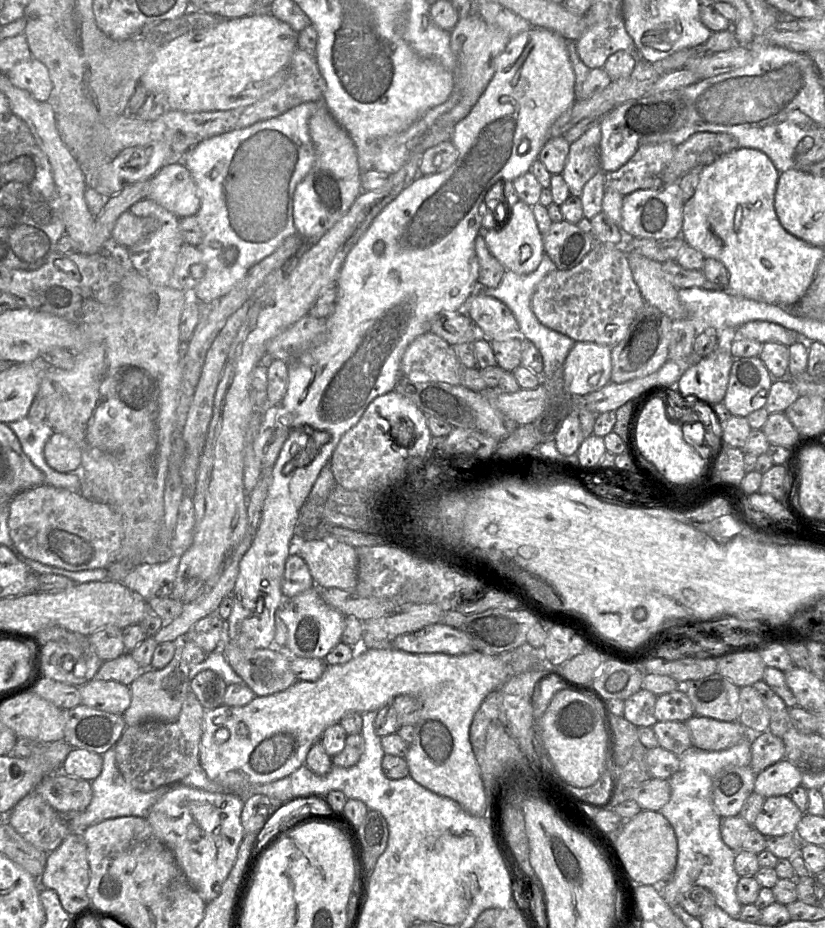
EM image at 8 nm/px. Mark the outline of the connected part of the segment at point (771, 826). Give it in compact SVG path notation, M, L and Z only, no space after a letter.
M789 795L768 797L752 827L765 837L793 834L803 814Z

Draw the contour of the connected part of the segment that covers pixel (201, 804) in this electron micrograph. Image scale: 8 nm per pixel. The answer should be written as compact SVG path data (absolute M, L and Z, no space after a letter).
M175 784L163 794L146 817L154 834L173 854L179 868L204 902L219 895L232 870L244 838L241 813L244 800L233 792L209 792Z

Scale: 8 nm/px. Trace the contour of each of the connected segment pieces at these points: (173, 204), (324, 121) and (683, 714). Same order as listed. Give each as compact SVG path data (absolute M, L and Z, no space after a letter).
M182 162L169 164L150 178L147 197L178 218L196 215L200 208L196 185Z
M309 101L309 102L318 102L317 109L314 111L308 122L309 134L315 149L315 161L310 171L305 176L305 178L296 186L293 196L293 218L294 218L294 225L299 235L308 239L320 239L349 210L355 199L361 193L362 191L360 184L361 171L358 166L357 148L353 139L348 134L348 132L335 120L335 118L329 112L327 107L324 105L323 101Z
M683 686L656 698L654 716L657 721L685 722L693 715L692 703Z

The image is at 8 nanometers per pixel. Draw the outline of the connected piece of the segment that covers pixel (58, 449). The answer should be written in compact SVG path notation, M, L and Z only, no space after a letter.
M54 431L44 446L44 457L58 472L72 472L81 464L81 452L74 440Z

